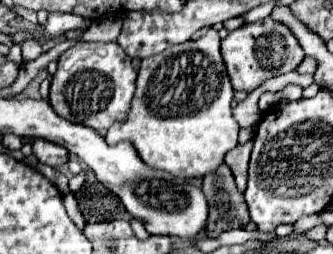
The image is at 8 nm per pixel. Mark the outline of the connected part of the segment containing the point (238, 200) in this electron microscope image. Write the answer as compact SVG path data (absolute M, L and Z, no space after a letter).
M222 164L210 176L204 176L202 190L210 204L210 216L206 224L206 234L210 238L216 238L224 230L242 228L246 222L250 222L244 196L236 190L234 176L226 164Z

